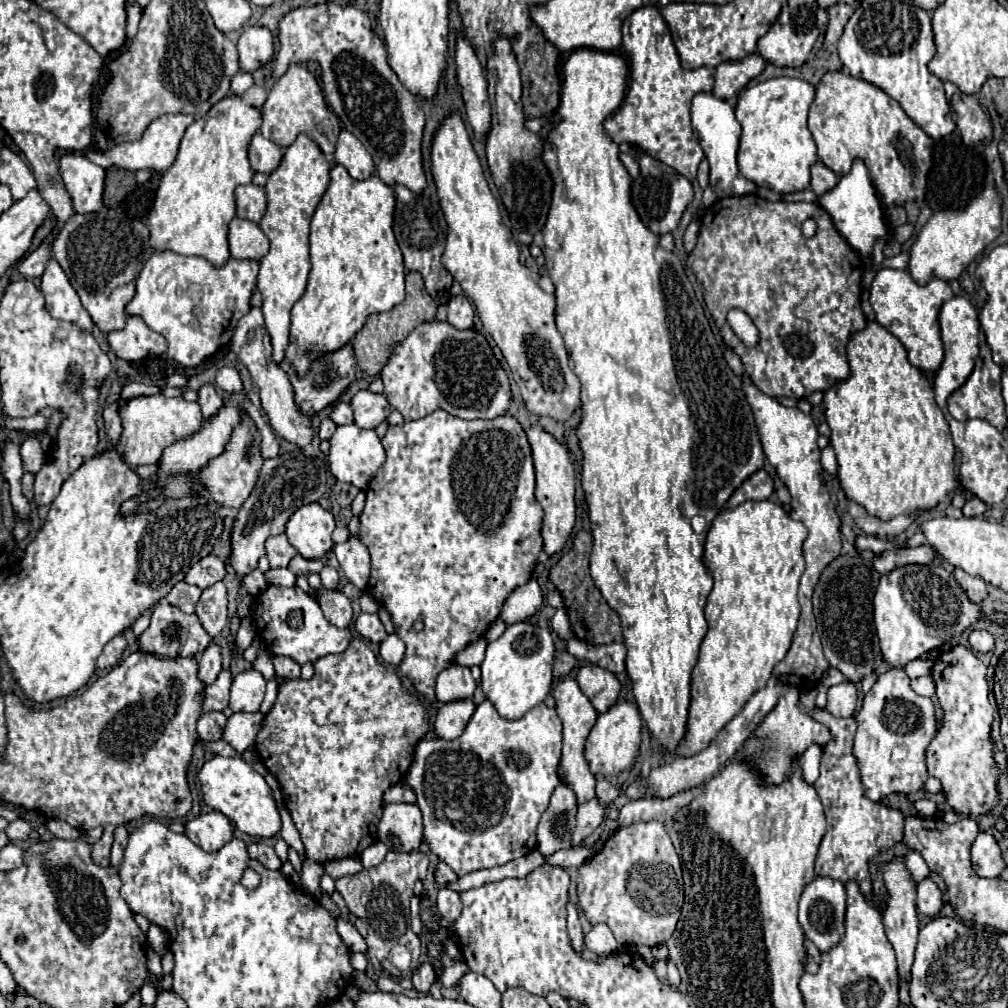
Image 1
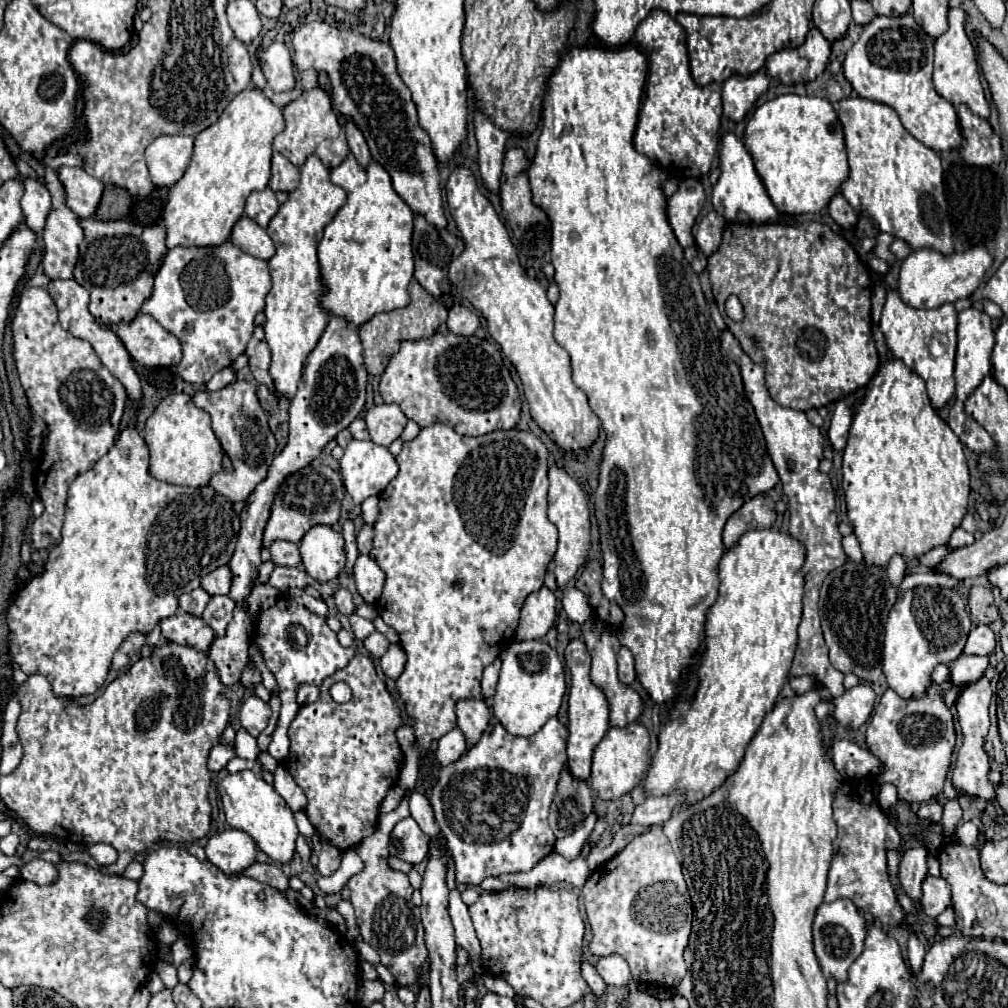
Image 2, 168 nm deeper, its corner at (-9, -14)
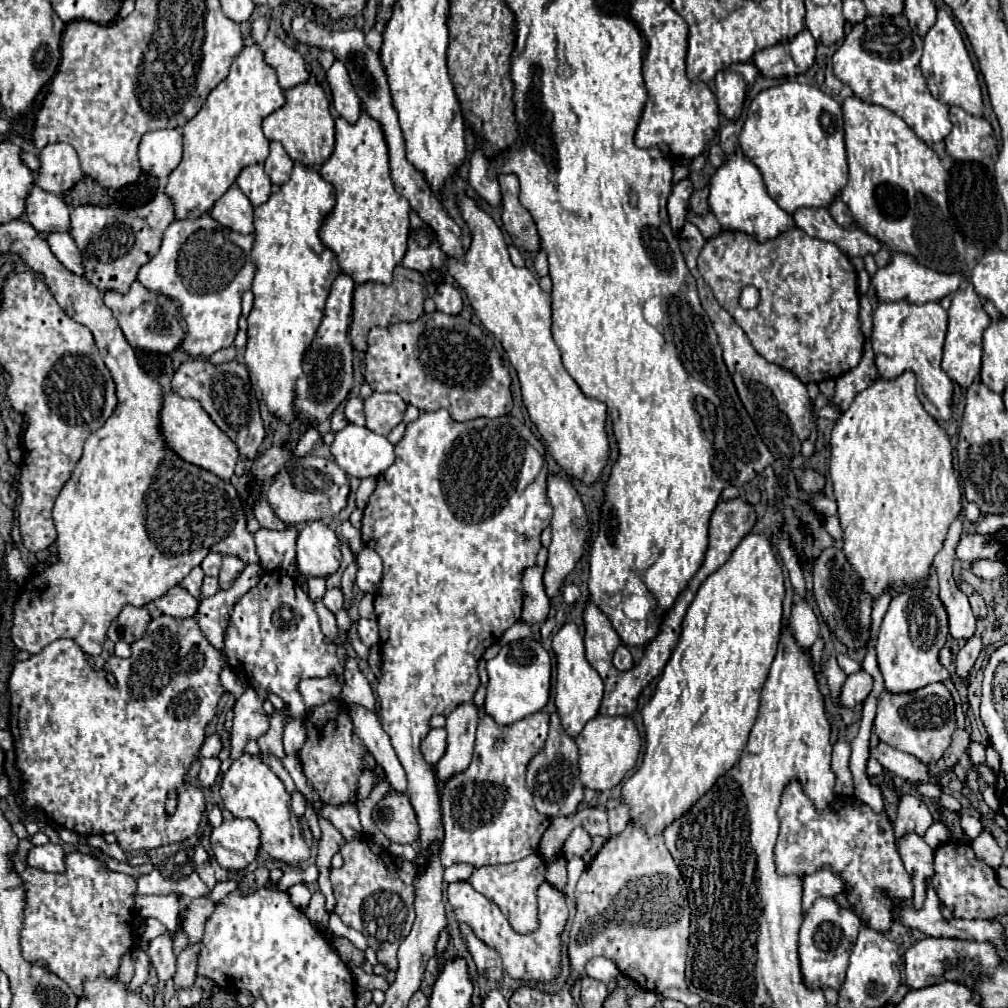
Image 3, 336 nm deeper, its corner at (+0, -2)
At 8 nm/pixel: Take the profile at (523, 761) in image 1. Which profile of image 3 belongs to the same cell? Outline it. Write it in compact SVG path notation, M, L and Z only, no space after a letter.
M532 713L514 725L502 727L490 715L482 715L476 731L474 757L466 771L452 775L440 793L446 837L440 851L442 867L470 863L476 867L520 861L538 853L538 843L550 819L534 807L534 797L526 789L524 775L530 759L546 745L550 715Z

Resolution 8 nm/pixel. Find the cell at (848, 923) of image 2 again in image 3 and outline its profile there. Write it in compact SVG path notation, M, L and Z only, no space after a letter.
M832 897L816 899L816 903L806 911L804 923L800 927L800 941L798 941L800 967L808 987L812 989L840 987L848 969L848 957L852 953L852 945L856 941L860 927L862 927L860 917L852 909L840 907Z

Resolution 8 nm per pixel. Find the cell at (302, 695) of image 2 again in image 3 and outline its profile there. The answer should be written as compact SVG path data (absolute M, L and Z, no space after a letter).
M330 675L324 679L302 679L298 685L298 691L306 703L306 709L310 711L316 705L322 705L330 699L338 699L344 685L344 677Z

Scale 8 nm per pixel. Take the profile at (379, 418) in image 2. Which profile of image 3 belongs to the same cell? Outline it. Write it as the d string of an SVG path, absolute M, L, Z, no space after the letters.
M372 393L364 399L366 427L378 435L388 435L400 421L406 411L406 403L398 393Z

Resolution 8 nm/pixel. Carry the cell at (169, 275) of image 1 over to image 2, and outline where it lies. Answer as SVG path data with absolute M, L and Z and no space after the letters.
M231 241L215 247L173 247L165 255L153 293L141 311L153 315L181 341L183 359L177 371L187 383L201 387L245 351L255 329L253 319L263 311L269 287L267 261L243 253Z

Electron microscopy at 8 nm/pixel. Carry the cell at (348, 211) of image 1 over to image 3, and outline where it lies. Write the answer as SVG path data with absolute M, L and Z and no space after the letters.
M360 113L356 125L336 119L336 147L320 167L320 175L334 185L336 205L320 227L320 241L336 255L340 271L356 285L392 283L394 267L404 259L410 203L400 197L390 179L388 149L380 125Z

